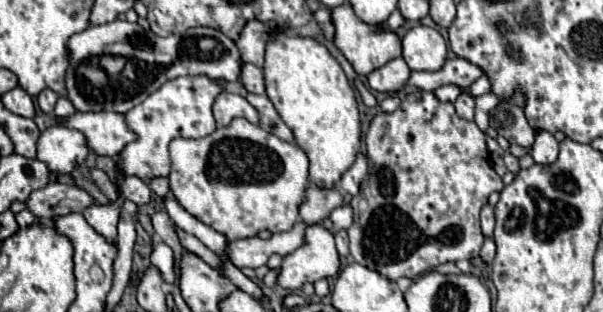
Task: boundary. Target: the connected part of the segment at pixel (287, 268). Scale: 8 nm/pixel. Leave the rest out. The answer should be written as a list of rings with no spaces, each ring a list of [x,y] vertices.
[[[322,223],[306,229],[306,247],[282,259],[282,273],[278,285],[300,291],[304,283],[336,277],[340,271],[340,255],[334,245],[334,235]]]

